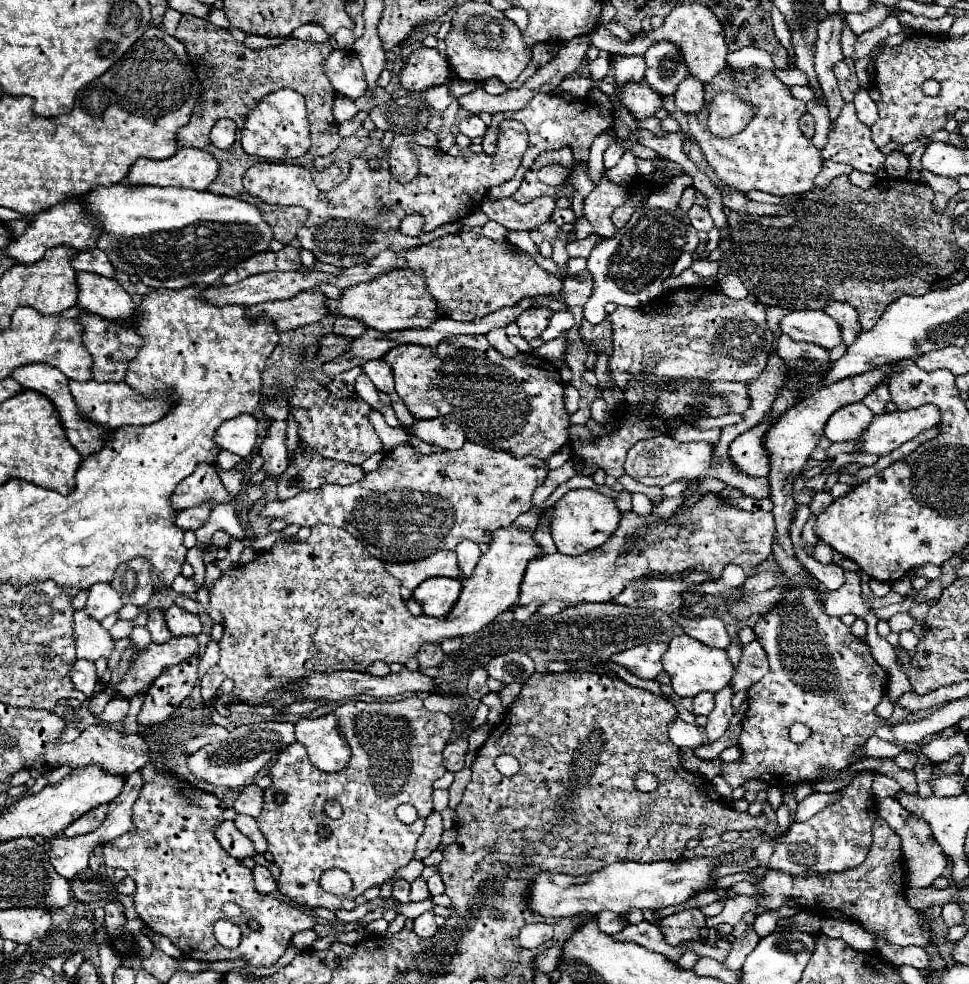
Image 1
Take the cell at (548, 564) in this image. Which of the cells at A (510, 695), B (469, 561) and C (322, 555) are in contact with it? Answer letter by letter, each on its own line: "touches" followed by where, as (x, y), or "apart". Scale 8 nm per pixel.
A: apart
B: apart
C: touches (523, 575)

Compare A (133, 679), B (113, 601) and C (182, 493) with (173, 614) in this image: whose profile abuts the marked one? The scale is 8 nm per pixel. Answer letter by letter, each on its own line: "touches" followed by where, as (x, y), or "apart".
A: touches (184, 635)
B: apart
C: apart

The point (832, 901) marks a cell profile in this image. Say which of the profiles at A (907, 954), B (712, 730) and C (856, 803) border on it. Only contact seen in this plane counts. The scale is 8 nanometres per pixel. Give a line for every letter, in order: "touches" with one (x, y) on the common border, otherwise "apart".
A: touches (897, 945)
B: apart
C: touches (832, 871)

